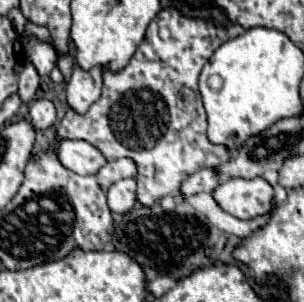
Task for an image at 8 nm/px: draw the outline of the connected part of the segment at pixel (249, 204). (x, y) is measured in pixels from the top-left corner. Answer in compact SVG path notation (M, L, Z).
M262 177L254 179L226 179L220 183L212 197L230 215L238 219L252 219L270 211L272 205L272 185Z

